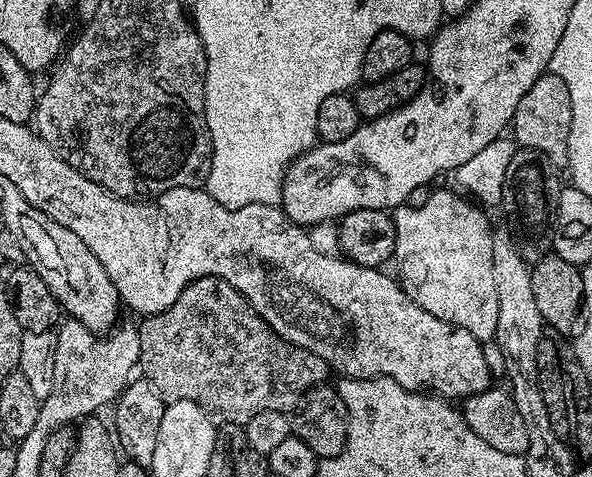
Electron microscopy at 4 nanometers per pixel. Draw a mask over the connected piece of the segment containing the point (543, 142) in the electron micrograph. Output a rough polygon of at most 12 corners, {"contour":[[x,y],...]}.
{"contour":[[542,74],[520,99],[512,137],[569,166],[572,99]]}

